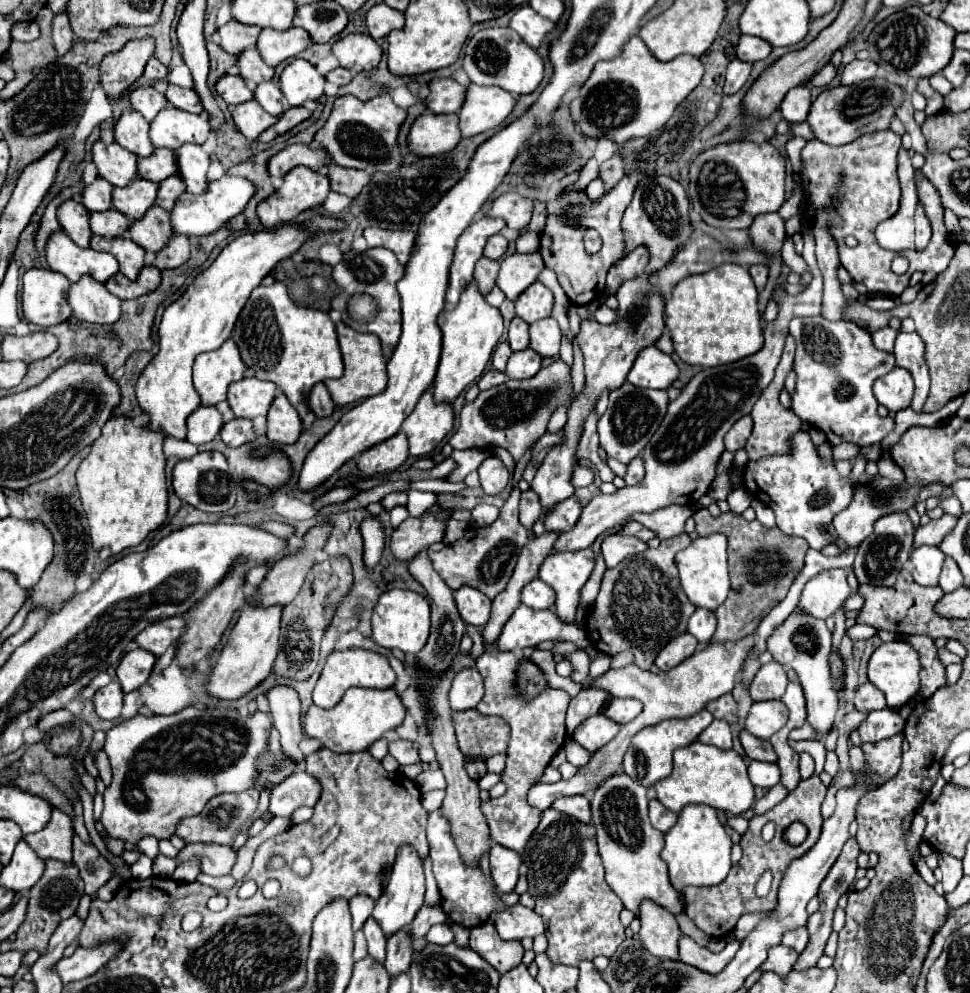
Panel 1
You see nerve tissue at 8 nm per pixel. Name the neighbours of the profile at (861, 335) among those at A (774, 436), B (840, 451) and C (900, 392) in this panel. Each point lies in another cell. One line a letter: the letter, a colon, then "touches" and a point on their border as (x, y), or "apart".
A: touches (795, 348)
B: touches (851, 442)
C: touches (875, 381)

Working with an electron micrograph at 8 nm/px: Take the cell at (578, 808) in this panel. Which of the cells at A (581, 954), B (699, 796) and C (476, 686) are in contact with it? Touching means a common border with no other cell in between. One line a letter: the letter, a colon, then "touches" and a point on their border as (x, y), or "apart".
A: touches (570, 816)
B: apart
C: apart

